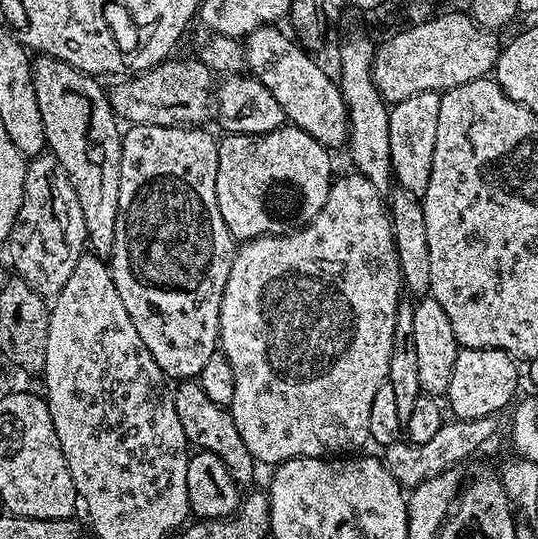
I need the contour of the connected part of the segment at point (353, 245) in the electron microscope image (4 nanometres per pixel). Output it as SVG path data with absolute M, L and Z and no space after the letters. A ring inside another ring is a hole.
M349 171L346 177L338 176L329 187L327 203L315 215L310 225L284 233L278 237L256 237L238 244L233 254L231 275L227 275L227 287L223 291L223 303L219 307L219 349L225 354L231 371L235 371L235 399L227 407L235 419L235 427L251 451L254 462L261 461L268 467L276 467L283 461L296 457L332 458L334 455L353 455L369 441L369 418L375 391L389 380L391 367L391 339L395 337L395 311L403 300L403 286L399 269L399 255L395 239L391 235L389 210L382 194L366 177L356 171Z

